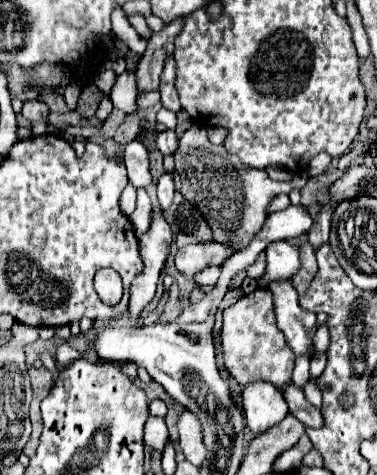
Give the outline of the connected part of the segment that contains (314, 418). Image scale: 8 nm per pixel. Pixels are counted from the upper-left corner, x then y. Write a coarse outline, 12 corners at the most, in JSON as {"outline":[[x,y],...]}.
{"outline":[[292,380],[282,388],[290,414],[304,426],[324,424],[320,410]]}

